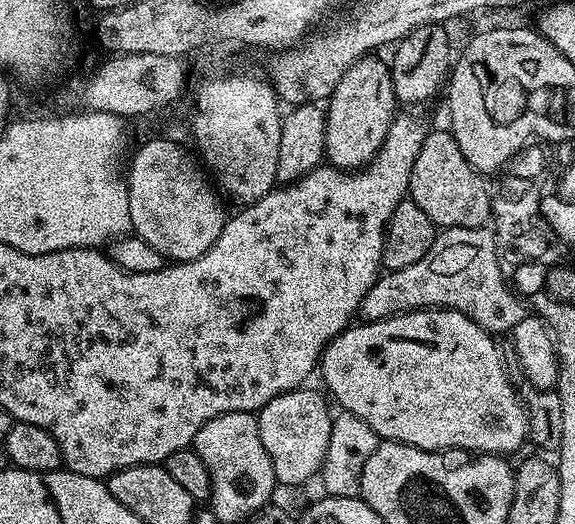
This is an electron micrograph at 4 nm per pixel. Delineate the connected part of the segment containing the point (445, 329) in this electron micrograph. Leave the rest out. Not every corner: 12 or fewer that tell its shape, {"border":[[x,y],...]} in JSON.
{"border":[[458,310],[362,321],[319,378],[386,442],[509,456],[529,417]]}

